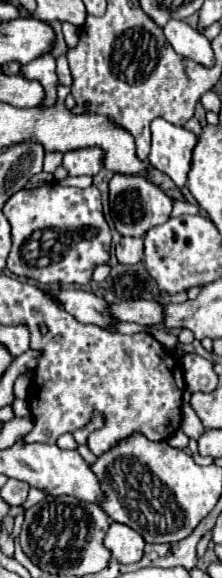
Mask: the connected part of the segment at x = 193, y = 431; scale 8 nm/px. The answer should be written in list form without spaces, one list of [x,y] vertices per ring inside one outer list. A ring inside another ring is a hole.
[[[187,403],[187,405],[183,405],[181,431],[183,431],[187,437],[193,437],[193,439],[199,439],[199,437],[205,433],[205,427],[203,427],[203,423],[199,421],[197,413],[193,411],[193,407],[191,407],[189,403]]]

